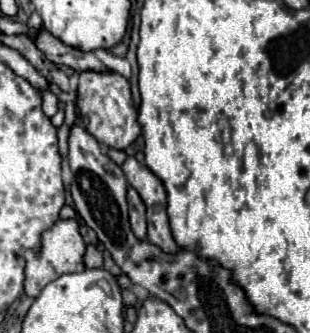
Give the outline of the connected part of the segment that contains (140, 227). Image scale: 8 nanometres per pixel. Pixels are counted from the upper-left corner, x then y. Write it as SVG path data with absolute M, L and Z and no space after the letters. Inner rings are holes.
M128 187L128 203L130 203L130 225L138 239L146 239L146 205L134 187Z

